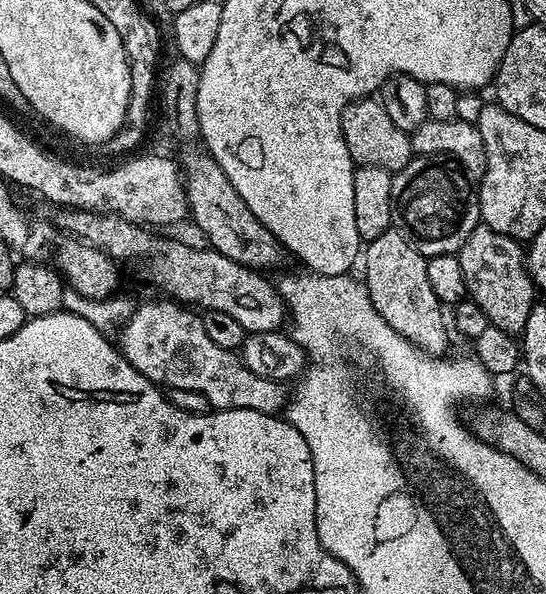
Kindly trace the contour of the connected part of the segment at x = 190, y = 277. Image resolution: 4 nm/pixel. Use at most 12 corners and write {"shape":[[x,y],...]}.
{"shape":[[67,210],[64,233],[170,299],[248,334],[284,327],[262,271],[108,212]]}

